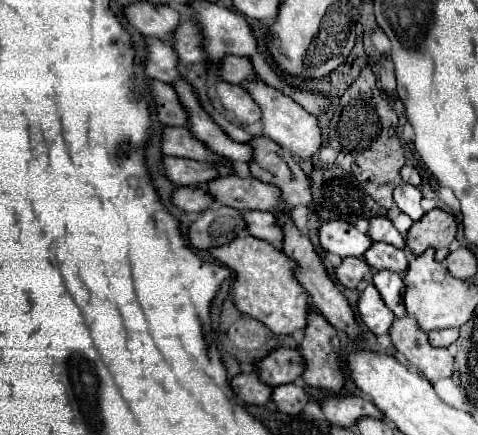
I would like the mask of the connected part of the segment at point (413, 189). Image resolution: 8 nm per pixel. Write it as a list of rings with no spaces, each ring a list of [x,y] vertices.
[[[401,184],[395,192],[395,204],[401,212],[405,212],[407,216],[411,216],[413,220],[419,220],[425,212],[421,208],[421,190],[417,186],[411,184]]]

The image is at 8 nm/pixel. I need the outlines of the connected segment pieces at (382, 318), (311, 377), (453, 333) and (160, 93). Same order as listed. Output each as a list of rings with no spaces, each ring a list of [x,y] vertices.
[[[369,284],[363,292],[361,292],[361,298],[359,298],[359,314],[363,318],[363,322],[367,324],[367,328],[373,332],[373,334],[387,334],[393,320],[395,320],[395,314],[389,312],[389,308],[385,306],[385,302],[381,300],[377,288],[373,284]]]
[[[311,312],[309,324],[305,328],[305,338],[301,340],[301,354],[307,362],[307,370],[303,374],[303,382],[309,388],[319,388],[329,394],[339,394],[345,384],[345,374],[341,368],[341,342],[337,336],[337,330],[321,316]]]
[[[447,328],[447,330],[433,330],[429,332],[429,342],[433,346],[449,346],[459,338],[459,330]]]
[[[151,82],[151,96],[157,104],[157,116],[167,126],[189,126],[187,112],[181,108],[181,100],[177,100],[177,92],[171,84]]]

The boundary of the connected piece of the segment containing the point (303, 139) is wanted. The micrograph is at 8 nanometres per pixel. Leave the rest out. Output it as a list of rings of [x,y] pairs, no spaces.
[[[249,82],[249,84],[243,84],[249,94],[257,100],[257,104],[261,106],[261,112],[263,112],[263,132],[267,138],[271,138],[273,142],[277,142],[281,148],[287,148],[295,158],[301,158],[301,160],[311,160],[319,148],[321,148],[321,142],[323,142],[323,136],[321,136],[321,128],[319,128],[319,122],[313,114],[309,114],[305,108],[301,108],[293,98],[285,96],[283,92],[263,84],[263,82]]]

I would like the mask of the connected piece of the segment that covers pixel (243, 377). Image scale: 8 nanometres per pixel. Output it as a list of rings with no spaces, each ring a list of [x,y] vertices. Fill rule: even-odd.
[[[257,372],[239,374],[231,380],[231,388],[245,404],[265,404],[271,398],[271,386],[263,384]]]

